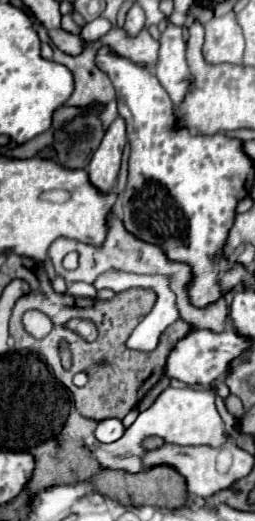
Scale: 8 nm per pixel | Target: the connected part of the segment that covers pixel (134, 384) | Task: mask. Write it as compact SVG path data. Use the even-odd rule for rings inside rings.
M129 289L129 291L117 293L109 301L75 299L71 295L67 295L67 321L73 317L89 319L97 325L99 337L93 343L87 343L85 339L79 339L79 337L67 337L67 343L75 345L75 349L71 349L73 365L69 371L61 369L61 361L45 361L45 363L49 367L53 367L51 369L51 371L55 371L53 375L71 391L75 407L83 417L89 417L95 421L103 421L103 419L111 419L111 417L123 419L145 397L145 393L165 375L165 361L167 361L171 349L177 345L179 339L183 339L191 331L191 325L187 321L177 319L161 335L159 349L155 349L153 353L133 351L133 349L127 349L127 345L125 345L125 341L131 335L131 331L135 329L135 325L153 309L153 305L155 305L153 289ZM79 371L87 373L87 377L89 377L87 385L81 389L73 387L73 383L71 383L73 375Z

